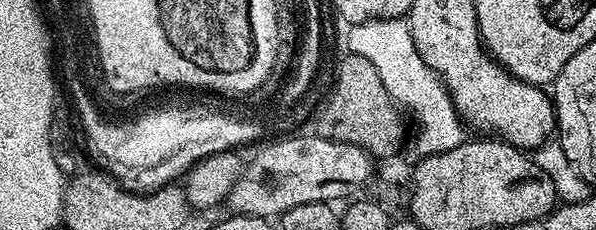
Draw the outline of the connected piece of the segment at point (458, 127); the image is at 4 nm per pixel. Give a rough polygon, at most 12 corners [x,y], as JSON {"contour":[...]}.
{"contour":[[408,21],[363,22],[357,54],[421,129],[420,160],[466,141],[444,82],[419,56]]}

